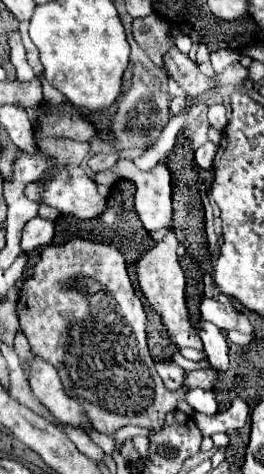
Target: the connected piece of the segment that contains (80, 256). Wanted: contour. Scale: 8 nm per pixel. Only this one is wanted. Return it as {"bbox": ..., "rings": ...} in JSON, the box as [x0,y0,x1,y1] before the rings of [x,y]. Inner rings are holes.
{"bbox":[19,237,187,437],"rings":[[[73,237],[63,245],[45,247],[33,277],[25,281],[19,293],[19,323],[35,355],[57,369],[65,393],[79,401],[93,421],[93,427],[109,437],[123,425],[161,429],[165,413],[173,411],[177,401],[185,397],[187,387],[183,387],[181,393],[167,391],[155,371],[155,363],[147,349],[143,303],[133,291],[121,251],[113,245]]]}

